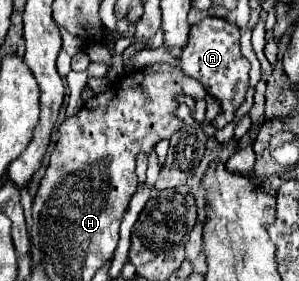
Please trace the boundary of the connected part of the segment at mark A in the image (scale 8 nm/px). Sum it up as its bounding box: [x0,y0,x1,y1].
[181,16,251,128]

